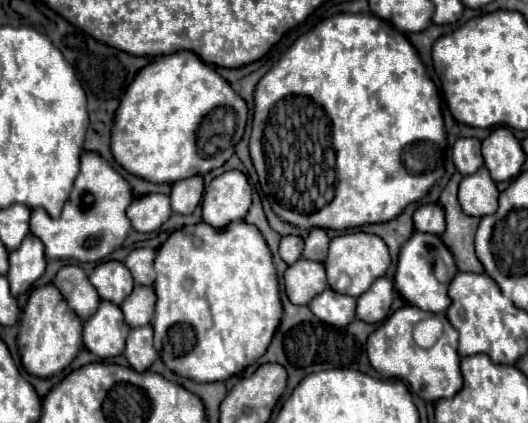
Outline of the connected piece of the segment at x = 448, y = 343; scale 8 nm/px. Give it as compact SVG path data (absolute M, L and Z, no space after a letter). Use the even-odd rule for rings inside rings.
M411 304L395 310L367 340L371 366L383 378L395 378L405 382L425 402L435 402L439 398L455 396L455 392L459 392L459 388L463 386L463 378L459 372L457 344L459 344L459 334L455 332L455 328L451 328L451 322L447 320L445 314L435 316L433 312L423 312ZM425 318L439 318L443 322L443 334L431 348L421 348L413 340L413 326Z

